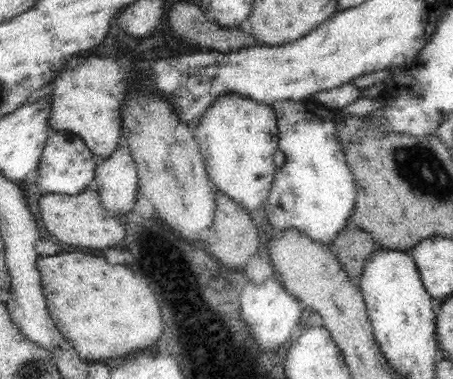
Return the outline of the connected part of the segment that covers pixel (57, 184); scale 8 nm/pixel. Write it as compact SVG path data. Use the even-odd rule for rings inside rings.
M53 131L43 150L43 157L33 181L40 187L42 193L78 195L88 187L88 183L94 180L94 169L98 165L98 160L76 133Z

